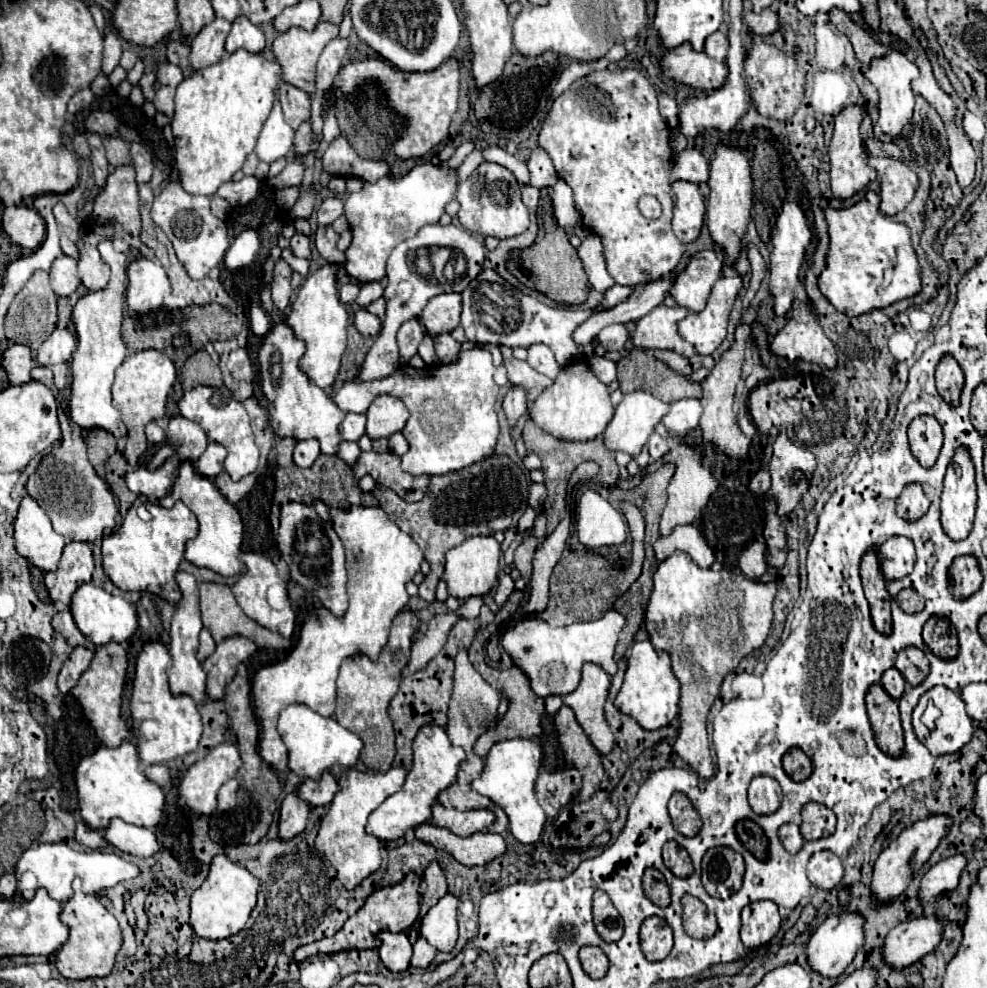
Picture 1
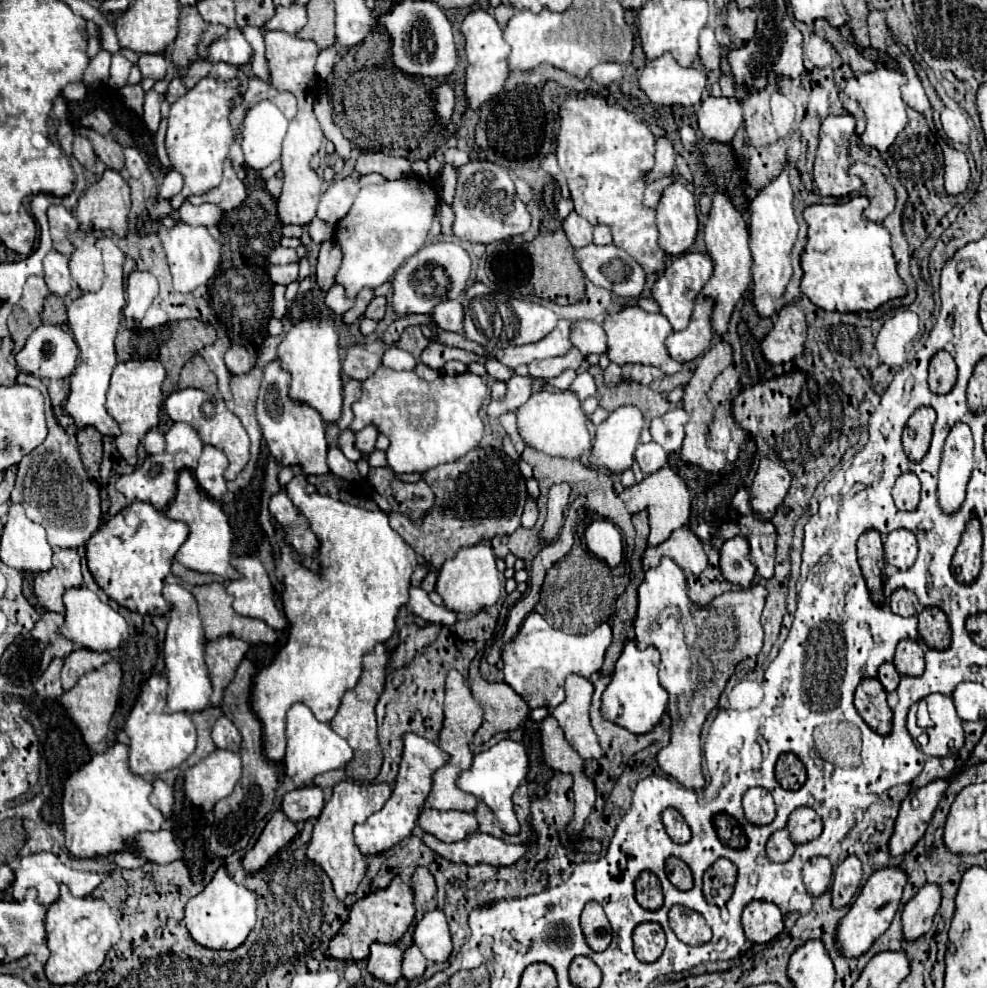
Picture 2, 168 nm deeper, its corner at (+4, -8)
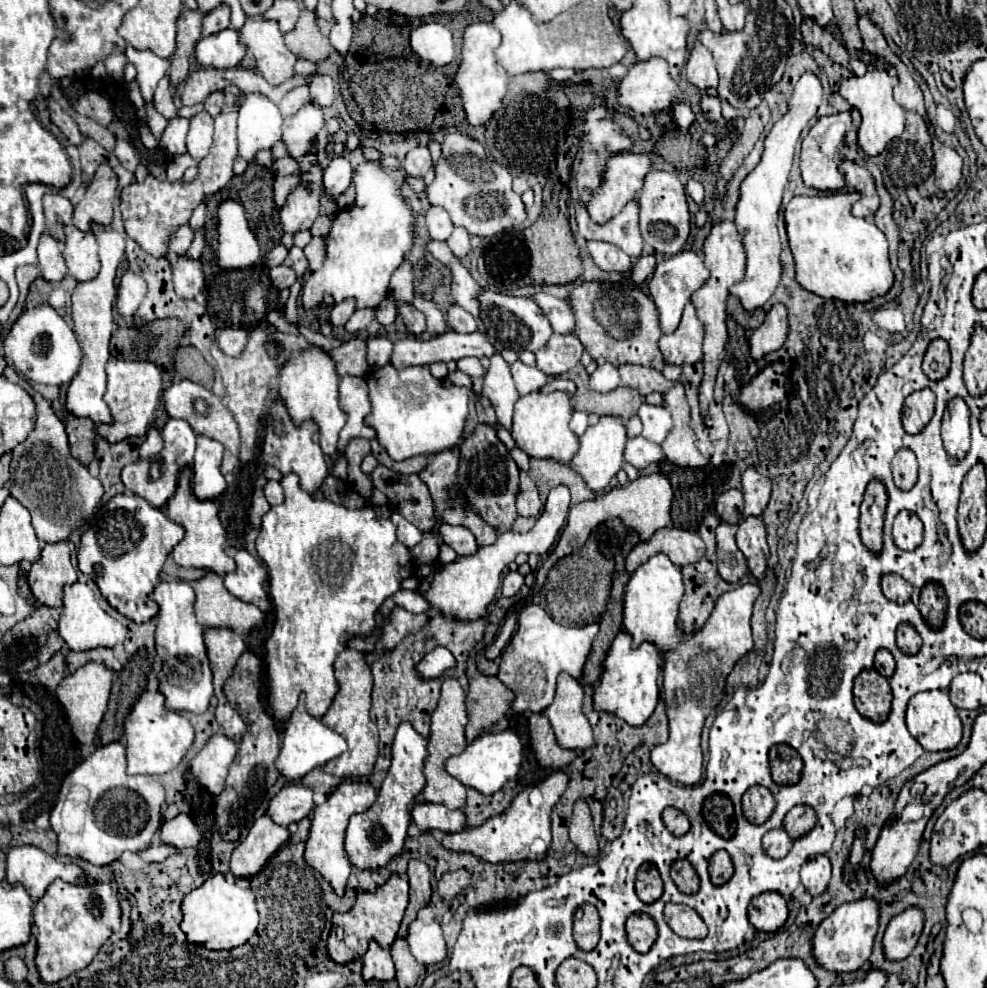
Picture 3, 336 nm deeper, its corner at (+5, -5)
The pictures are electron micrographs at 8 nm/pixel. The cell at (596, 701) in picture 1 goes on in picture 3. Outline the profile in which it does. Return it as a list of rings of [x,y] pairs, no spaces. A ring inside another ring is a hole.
[[[570,674],[558,676],[554,702],[544,710],[550,718],[558,744],[570,750],[588,750],[594,744],[588,718],[582,714],[584,686]]]

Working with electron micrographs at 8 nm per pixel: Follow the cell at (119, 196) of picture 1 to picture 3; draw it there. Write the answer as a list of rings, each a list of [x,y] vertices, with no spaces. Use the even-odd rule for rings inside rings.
[[[100,164],[84,198],[74,206],[74,226],[88,232],[90,224],[110,224],[114,216],[118,176],[108,164]]]

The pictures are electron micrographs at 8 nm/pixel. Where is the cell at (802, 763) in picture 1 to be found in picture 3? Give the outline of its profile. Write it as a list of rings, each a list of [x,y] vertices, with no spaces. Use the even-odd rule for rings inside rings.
[[[778,744],[770,750],[770,768],[776,784],[796,784],[802,774],[802,758],[794,748]]]

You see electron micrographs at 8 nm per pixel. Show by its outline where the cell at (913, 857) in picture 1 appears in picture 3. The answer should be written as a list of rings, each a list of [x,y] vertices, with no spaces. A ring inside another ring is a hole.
[[[860,898],[848,904],[838,906],[822,924],[818,926],[814,934],[814,958],[820,966],[834,972],[854,972],[858,970],[868,956],[872,954],[874,936],[878,932],[878,920],[880,920],[880,900],[878,898]]]

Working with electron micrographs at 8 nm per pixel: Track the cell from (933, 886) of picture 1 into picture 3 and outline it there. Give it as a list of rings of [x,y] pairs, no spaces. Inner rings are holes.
[[[910,906],[902,914],[894,916],[884,934],[884,954],[888,960],[906,958],[924,928],[924,910],[920,906]]]

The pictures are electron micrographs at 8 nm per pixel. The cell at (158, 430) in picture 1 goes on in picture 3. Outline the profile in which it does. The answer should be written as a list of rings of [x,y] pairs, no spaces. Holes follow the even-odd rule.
[[[150,428],[142,446],[140,446],[140,458],[150,458],[150,456],[158,454],[162,450],[162,446],[164,446],[164,442],[162,442],[160,432],[156,428]]]

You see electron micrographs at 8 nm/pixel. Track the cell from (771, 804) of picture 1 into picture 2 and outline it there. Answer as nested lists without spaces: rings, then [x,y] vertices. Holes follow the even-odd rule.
[[[753,787],[743,795],[745,817],[755,825],[769,825],[775,819],[775,803],[767,789]]]

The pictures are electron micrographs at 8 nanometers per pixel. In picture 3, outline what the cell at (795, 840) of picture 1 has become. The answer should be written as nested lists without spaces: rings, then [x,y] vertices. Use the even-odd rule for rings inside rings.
[[[776,828],[776,830],[770,830],[764,834],[762,838],[762,844],[764,844],[764,850],[770,858],[784,858],[790,848],[792,848],[792,838],[788,836],[788,832],[784,828]]]

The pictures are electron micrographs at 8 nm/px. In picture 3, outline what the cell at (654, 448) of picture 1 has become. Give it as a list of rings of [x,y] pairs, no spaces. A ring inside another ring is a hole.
[[[636,436],[636,438],[630,438],[626,442],[626,450],[624,450],[624,458],[626,462],[630,462],[634,468],[638,470],[644,470],[648,468],[650,464],[660,464],[664,460],[664,454],[662,454],[662,446],[656,444],[656,442],[650,442],[642,436]]]

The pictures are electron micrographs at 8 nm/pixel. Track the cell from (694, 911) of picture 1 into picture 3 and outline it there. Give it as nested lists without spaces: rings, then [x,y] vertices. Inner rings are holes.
[[[668,902],[664,908],[664,918],[668,926],[682,938],[706,938],[708,934],[704,920],[690,906]]]

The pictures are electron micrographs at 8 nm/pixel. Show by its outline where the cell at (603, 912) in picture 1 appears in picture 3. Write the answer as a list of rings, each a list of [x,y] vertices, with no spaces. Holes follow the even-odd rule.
[[[582,904],[574,912],[574,940],[586,952],[596,948],[600,940],[600,916],[596,906]]]

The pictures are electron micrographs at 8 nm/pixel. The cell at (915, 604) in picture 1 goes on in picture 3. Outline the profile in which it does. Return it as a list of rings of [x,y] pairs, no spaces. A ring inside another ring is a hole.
[[[888,574],[882,578],[882,592],[888,600],[898,602],[898,604],[906,604],[912,600],[912,584],[906,582],[902,576],[898,574]]]

